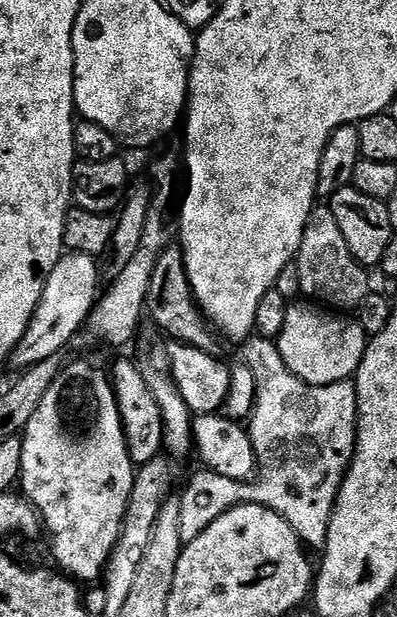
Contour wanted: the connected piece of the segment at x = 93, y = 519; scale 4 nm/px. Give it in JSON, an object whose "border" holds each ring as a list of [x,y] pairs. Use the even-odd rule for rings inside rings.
{"border":[[[69,362],[62,367],[62,371],[52,380],[48,387],[48,393],[44,395],[44,400],[40,400],[40,408],[32,412],[32,420],[28,420],[26,429],[21,435],[22,439],[22,472],[20,475],[21,493],[38,509],[38,517],[42,520],[45,533],[50,533],[50,550],[54,553],[57,569],[61,573],[77,580],[79,583],[94,582],[103,577],[106,573],[106,561],[112,556],[116,548],[118,538],[122,534],[122,525],[126,519],[126,509],[132,496],[132,484],[136,467],[134,461],[130,458],[128,444],[126,443],[126,433],[120,420],[118,411],[118,398],[114,395],[114,384],[109,373],[106,374],[98,366],[93,366],[90,362]]]}

